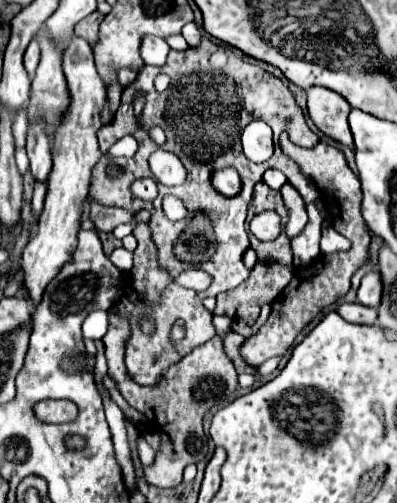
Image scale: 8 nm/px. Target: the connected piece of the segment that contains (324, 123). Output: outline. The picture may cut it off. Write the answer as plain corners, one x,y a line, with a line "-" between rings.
311,87
307,89
307,113
311,121
317,125
321,133
331,137
333,141
353,147
353,135
347,125
349,115
349,103
341,99
339,93
323,87

